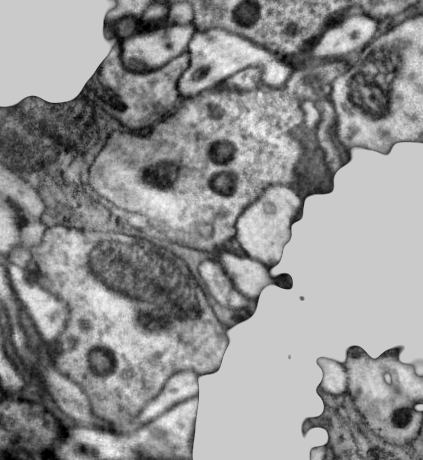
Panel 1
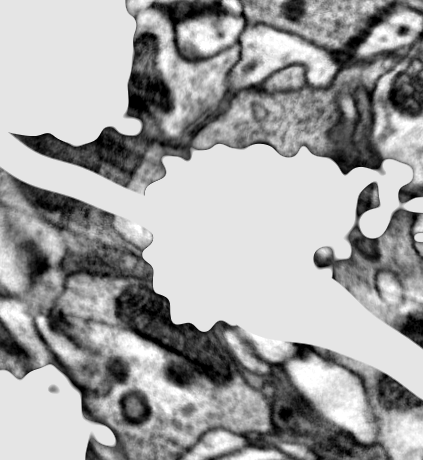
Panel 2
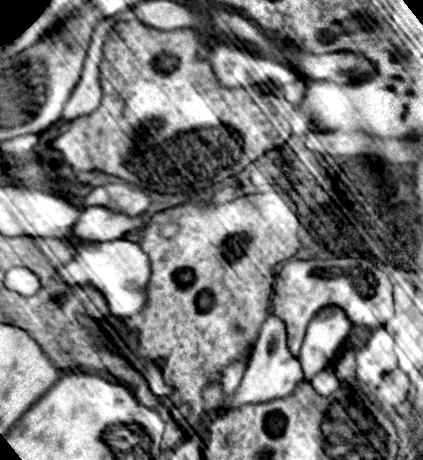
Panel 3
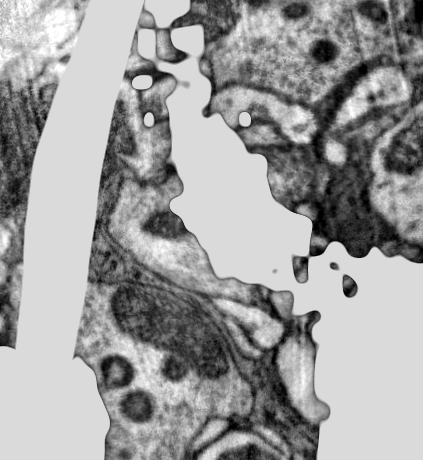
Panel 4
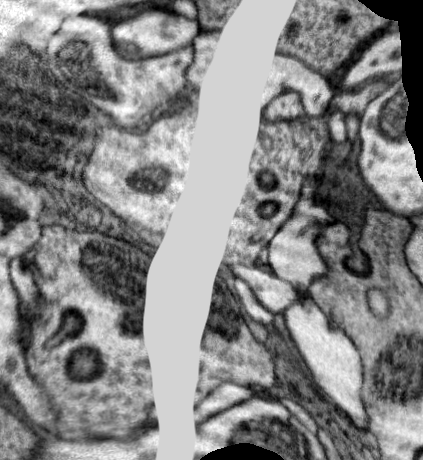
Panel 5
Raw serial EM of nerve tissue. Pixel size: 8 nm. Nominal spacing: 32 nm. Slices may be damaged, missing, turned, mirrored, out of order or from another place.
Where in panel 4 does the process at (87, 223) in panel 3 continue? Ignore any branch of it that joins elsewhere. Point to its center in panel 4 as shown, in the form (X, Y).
(268, 331)

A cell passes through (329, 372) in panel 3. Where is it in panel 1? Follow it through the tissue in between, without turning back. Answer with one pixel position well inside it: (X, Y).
(182, 14)

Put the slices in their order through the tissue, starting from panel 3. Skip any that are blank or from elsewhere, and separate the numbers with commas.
3, 1, 2, 5, 4

